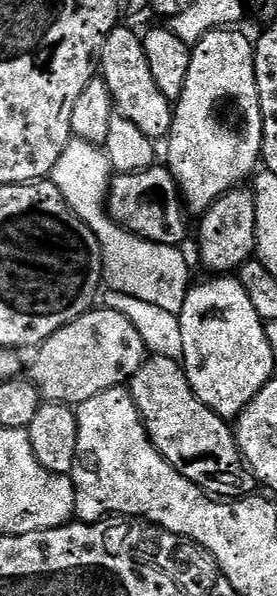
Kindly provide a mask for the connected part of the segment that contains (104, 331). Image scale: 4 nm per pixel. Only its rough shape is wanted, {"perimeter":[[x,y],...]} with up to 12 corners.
{"perimeter":[[95,307],[37,346],[29,380],[77,407],[148,356],[127,315]]}

